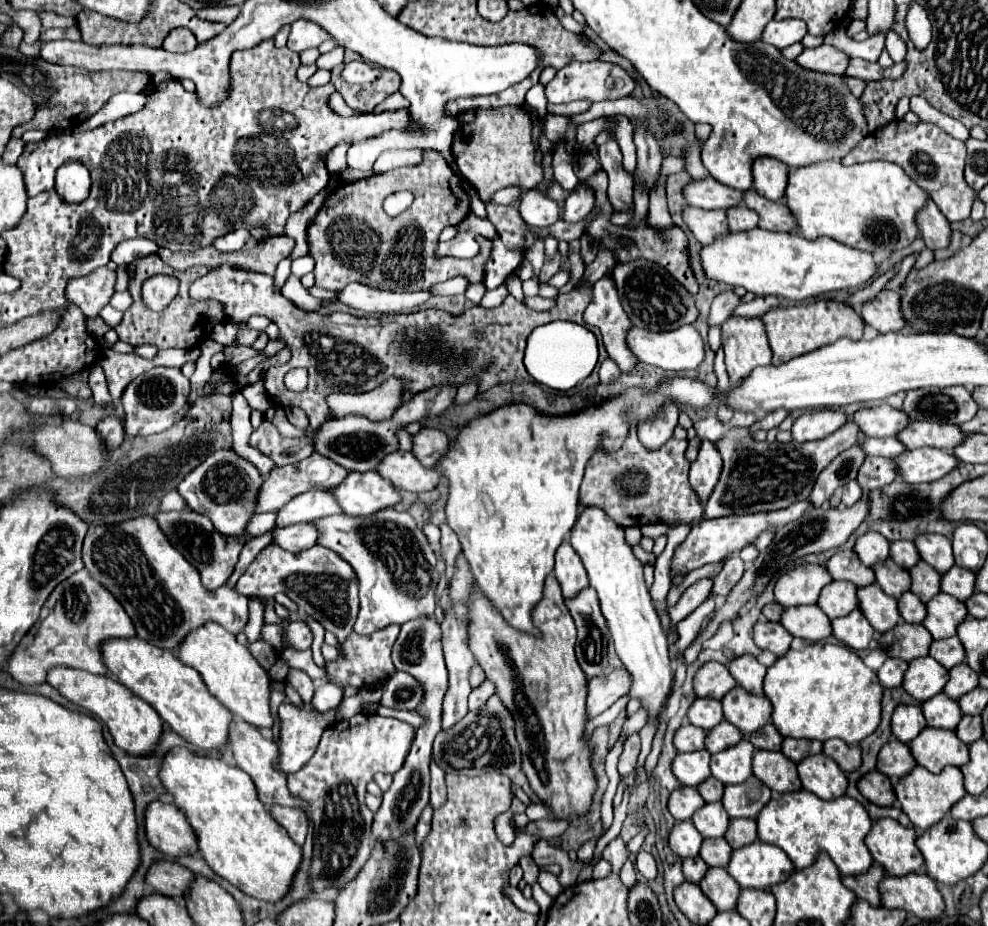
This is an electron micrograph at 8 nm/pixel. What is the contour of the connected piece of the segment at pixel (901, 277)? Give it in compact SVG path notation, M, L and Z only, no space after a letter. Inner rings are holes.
M909 255L907 256L899 265L898 267L898 273L887 286L885 286L883 289L885 290L894 290L896 288L899 288L901 284L905 281L905 278L907 277L907 274L910 272L911 268L913 268L917 257L915 255Z

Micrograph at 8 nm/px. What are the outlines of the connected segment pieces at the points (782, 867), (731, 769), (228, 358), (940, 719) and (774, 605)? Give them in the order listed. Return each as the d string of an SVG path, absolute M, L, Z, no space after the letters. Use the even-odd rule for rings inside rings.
M757 840L751 846L733 850L727 872L741 888L771 890L771 886L785 882L795 872L795 866L783 850Z
M741 740L737 746L731 746L719 754L711 756L711 772L717 780L723 784L741 784L745 782L753 770L751 770L751 760L753 760L755 748L751 746L749 740Z
M229 346L224 349L225 363L236 366L244 360L257 356L259 353L259 350L254 350L247 346Z
M937 694L931 700L923 702L921 706L927 726L933 728L945 728L945 730L955 730L955 726L961 722L961 708L957 700L949 698L947 694Z
M771 602L763 608L763 616L769 620L769 622L779 622L781 620L781 614L785 612L785 608L779 604L779 602Z

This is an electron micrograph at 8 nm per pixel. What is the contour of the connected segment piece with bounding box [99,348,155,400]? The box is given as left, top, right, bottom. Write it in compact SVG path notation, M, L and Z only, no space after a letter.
M103 350L99 358L105 376L107 376L107 386L111 392L113 400L119 400L123 390L141 374L149 372L155 364L153 360L145 360L137 354L121 354L115 350Z

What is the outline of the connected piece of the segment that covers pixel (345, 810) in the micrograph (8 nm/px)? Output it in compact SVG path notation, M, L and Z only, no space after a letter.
M357 714L347 720L339 720L331 724L325 732L323 738L311 756L311 760L295 774L287 776L287 788L291 796L307 802L305 814L313 822L313 858L309 864L309 886L313 894L323 892L325 888L343 888L347 882L355 880L363 864L367 862L371 854L371 822L373 822L373 812L365 806L365 794L367 794L367 784L373 780L373 774L379 770L390 770L393 775L405 762L405 756L409 752L411 740L413 740L415 728L407 722L401 722L397 718L383 718L377 714Z

